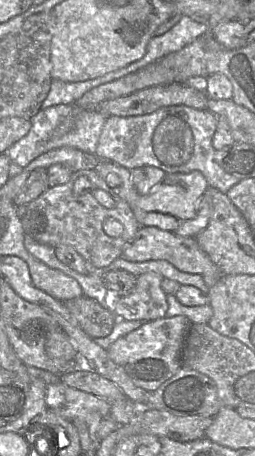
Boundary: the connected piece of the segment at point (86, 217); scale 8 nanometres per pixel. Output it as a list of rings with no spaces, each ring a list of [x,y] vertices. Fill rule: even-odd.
[[[95,169],[72,172],[69,181],[65,184],[48,187],[45,192],[27,205],[21,222],[25,235],[32,237],[40,244],[53,248],[59,245],[72,246],[93,270],[102,270],[120,258],[125,246],[135,237],[140,228],[129,204],[115,195],[113,189],[108,187],[106,181]],[[81,176],[89,179],[91,192],[75,195],[74,183]],[[97,189],[107,192],[114,199],[116,203],[114,208],[106,208],[96,200],[93,190]],[[107,218],[114,218],[123,225],[124,231],[120,237],[113,238],[104,232],[103,222]]]

